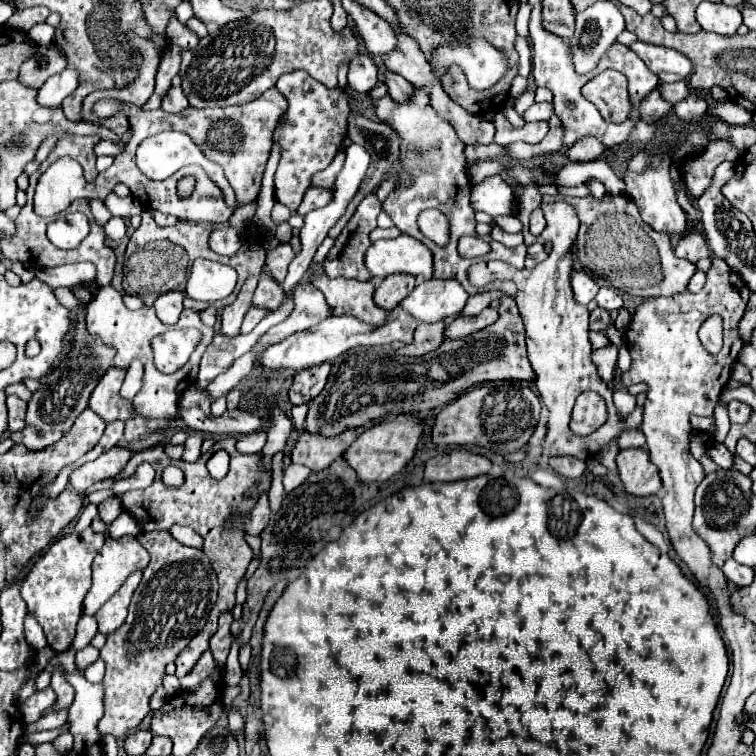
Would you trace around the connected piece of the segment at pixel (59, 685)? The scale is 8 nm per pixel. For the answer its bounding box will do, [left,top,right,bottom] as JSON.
[46,666,74,712]

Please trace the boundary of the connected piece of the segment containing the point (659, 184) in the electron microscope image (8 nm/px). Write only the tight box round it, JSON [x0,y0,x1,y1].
[624,154,688,236]

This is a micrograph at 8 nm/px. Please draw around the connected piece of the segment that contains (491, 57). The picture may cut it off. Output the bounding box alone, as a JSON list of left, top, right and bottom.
[430,40,508,90]

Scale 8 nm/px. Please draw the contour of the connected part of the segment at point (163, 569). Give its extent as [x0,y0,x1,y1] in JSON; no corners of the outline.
[98,530,218,738]

